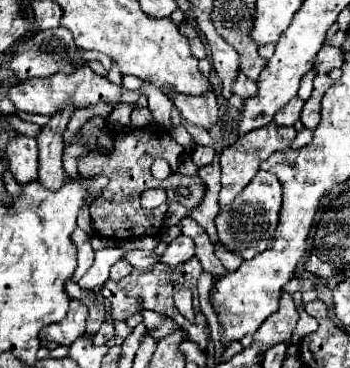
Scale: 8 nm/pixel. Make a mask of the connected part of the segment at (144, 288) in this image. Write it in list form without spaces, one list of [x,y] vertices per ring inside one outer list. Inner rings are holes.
[[[197,257],[189,259],[187,265],[181,265],[181,269],[173,269],[173,271],[167,271],[165,267],[133,269],[127,277],[123,277],[123,279],[119,279],[119,281],[109,279],[109,281],[105,283],[105,287],[101,289],[101,295],[111,301],[111,309],[113,309],[113,317],[115,317],[115,319],[127,319],[129,315],[139,313],[139,299],[143,299],[143,309],[151,309],[151,311],[163,313],[163,315],[171,317],[179,327],[201,327],[201,329],[199,329],[199,331],[201,331],[201,333],[199,333],[201,339],[197,339],[195,343],[205,351],[205,347],[207,347],[207,329],[205,329],[205,327],[207,327],[207,325],[205,325],[205,317],[199,315],[199,299],[197,299],[197,295],[195,295],[195,291],[197,291],[197,279],[199,279],[201,271],[203,271],[203,269],[201,269],[201,263],[197,261]],[[183,287],[189,287],[189,289],[193,291],[193,301],[195,301],[195,305],[197,305],[197,325],[191,323],[191,321],[187,321],[187,319],[177,311],[177,307],[175,307],[175,303],[173,303],[173,295],[175,295],[179,289],[183,289]]]

